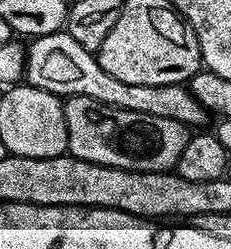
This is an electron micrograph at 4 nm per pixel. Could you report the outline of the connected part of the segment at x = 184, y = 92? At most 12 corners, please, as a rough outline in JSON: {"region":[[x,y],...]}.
{"region":[[67,31],[34,37],[24,80],[62,99],[210,120],[188,84],[123,83]]}

